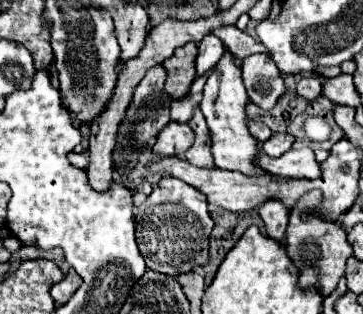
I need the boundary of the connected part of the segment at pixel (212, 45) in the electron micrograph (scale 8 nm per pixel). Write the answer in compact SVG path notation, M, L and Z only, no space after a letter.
M205 35L203 41L199 43L199 55L195 59L195 69L197 69L197 77L203 77L209 73L211 67L215 67L215 63L219 61L219 57L223 57L225 45L219 37L215 35Z

